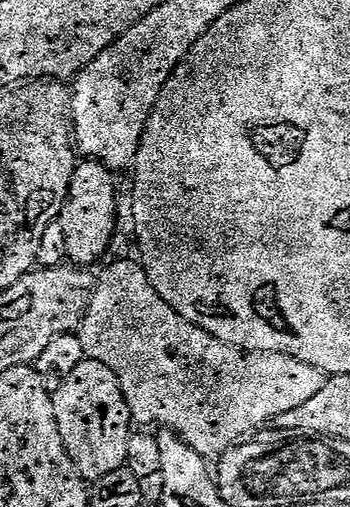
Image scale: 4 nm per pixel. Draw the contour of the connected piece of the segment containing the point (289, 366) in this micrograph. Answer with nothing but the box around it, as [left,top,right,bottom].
[77,260,328,459]

